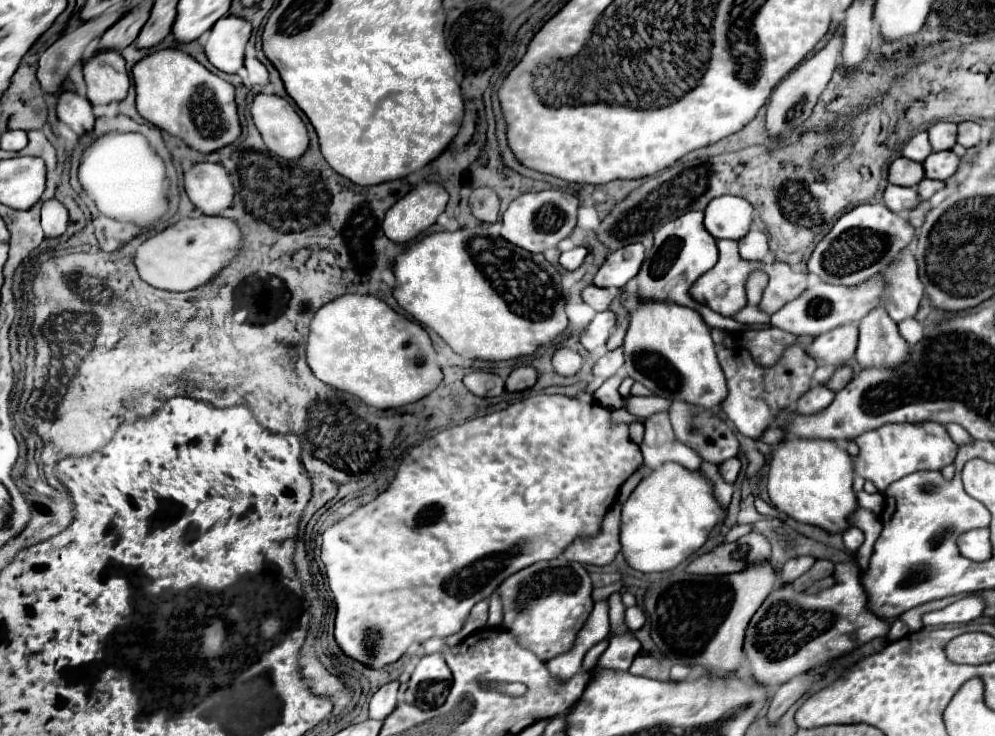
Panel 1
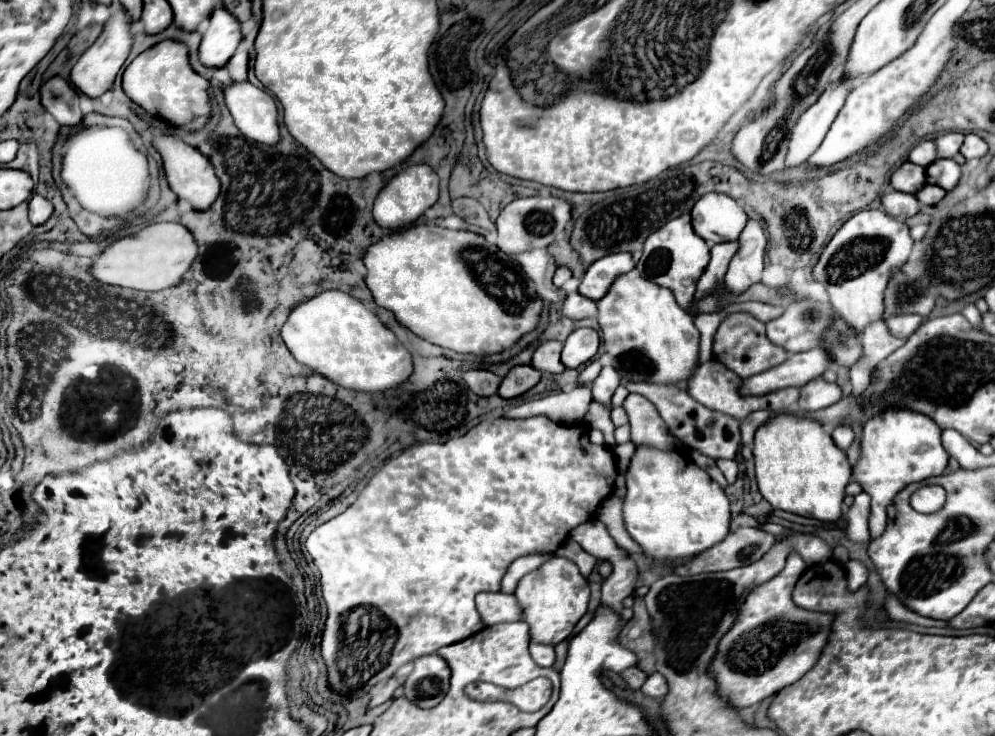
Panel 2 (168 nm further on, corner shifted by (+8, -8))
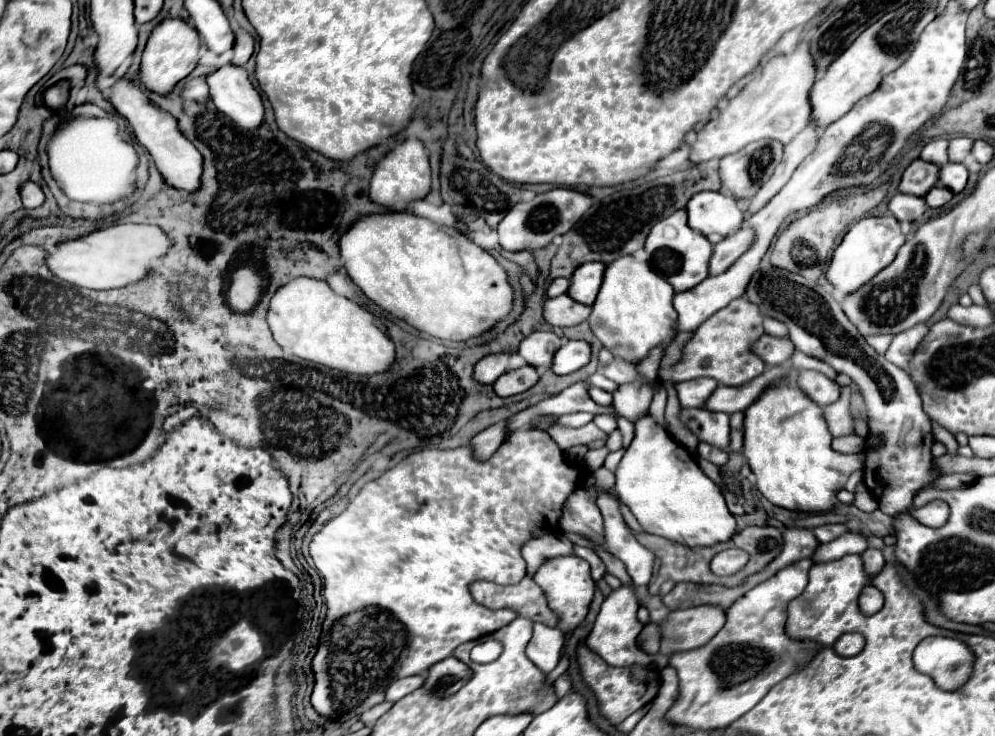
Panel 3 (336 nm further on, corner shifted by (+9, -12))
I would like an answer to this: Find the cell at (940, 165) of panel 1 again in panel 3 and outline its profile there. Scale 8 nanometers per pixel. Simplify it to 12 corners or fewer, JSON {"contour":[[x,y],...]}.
{"contour":[[961,163],[941,167],[939,183],[953,193],[967,185],[969,171]]}

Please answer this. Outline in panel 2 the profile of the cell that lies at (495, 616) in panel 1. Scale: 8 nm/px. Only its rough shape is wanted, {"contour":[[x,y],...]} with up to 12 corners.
{"contour":[[552,555],[520,557],[508,567],[500,591],[512,593],[520,577]]}

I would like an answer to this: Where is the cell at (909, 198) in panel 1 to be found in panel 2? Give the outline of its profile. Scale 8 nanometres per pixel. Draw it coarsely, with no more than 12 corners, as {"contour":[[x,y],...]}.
{"contour":[[888,191],[882,209],[896,219],[920,211],[920,201],[910,193]]}

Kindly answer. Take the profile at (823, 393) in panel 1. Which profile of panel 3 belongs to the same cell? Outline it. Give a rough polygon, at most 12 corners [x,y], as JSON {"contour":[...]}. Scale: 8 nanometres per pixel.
{"contour":[[799,371],[797,385],[821,407],[839,399],[839,385],[821,371]]}

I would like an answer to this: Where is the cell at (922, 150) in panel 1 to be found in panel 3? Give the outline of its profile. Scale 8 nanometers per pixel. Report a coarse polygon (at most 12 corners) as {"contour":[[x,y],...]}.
{"contour":[[931,139],[921,151],[923,161],[943,167],[949,163],[949,139]]}

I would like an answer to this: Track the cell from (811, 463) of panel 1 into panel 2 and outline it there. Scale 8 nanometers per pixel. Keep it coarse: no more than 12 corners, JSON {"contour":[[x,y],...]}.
{"contour":[[820,423],[756,431],[758,489],[774,509],[840,519],[850,463]]}

